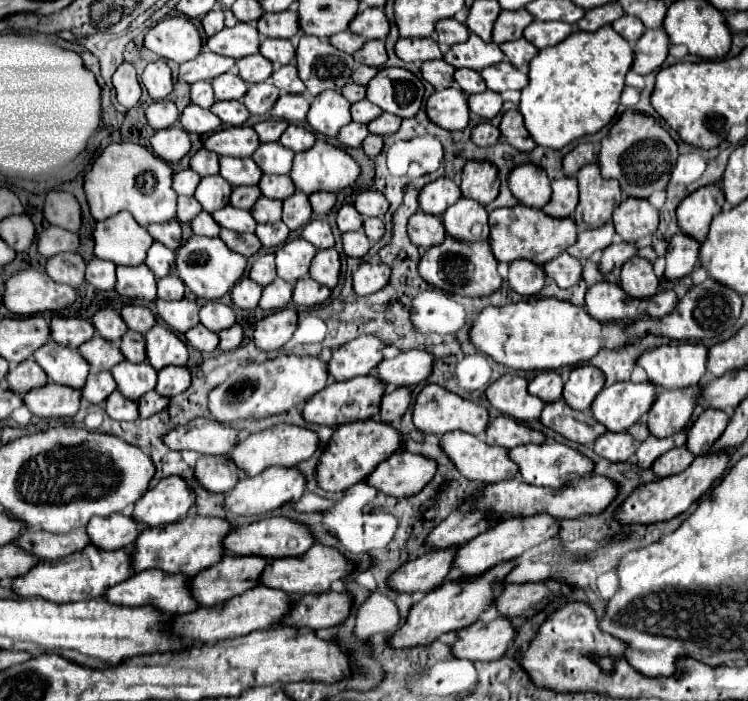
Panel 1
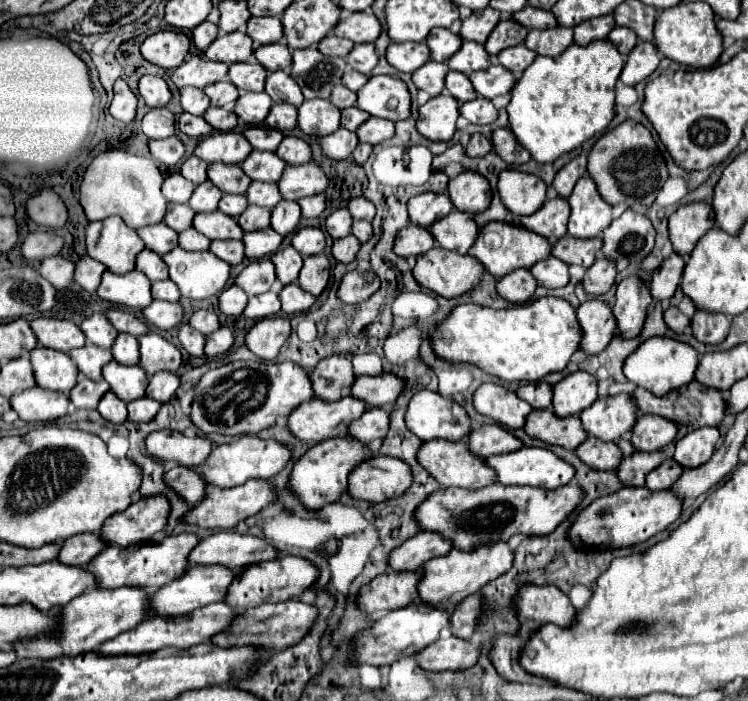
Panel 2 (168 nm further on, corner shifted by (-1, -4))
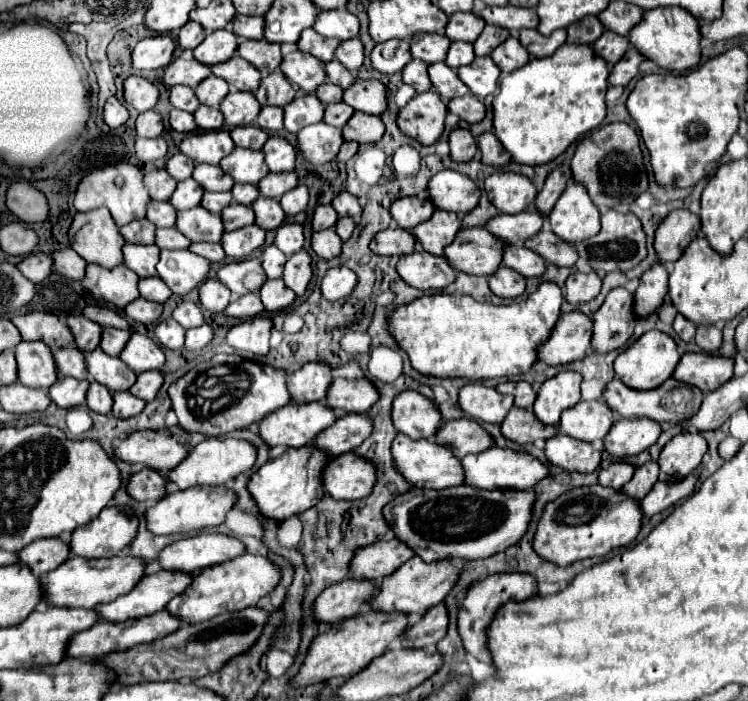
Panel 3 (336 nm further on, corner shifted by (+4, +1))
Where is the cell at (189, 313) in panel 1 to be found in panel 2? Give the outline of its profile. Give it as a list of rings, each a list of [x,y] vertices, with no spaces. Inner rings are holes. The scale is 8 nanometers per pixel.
[[[153,300],[145,310],[143,310],[147,322],[157,326],[159,330],[171,330],[177,328],[183,322],[183,306],[179,302],[163,302],[163,300]]]

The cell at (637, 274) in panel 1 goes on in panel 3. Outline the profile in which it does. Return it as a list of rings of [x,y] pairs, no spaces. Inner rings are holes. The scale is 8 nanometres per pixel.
[[[618,287],[612,289],[602,307],[592,315],[592,351],[610,353],[620,349],[634,331],[632,293]]]

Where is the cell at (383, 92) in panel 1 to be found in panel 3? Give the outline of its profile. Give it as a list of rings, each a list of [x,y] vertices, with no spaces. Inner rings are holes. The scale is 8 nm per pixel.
[[[356,81],[342,95],[342,101],[370,115],[382,115],[386,111],[386,87],[380,81]]]

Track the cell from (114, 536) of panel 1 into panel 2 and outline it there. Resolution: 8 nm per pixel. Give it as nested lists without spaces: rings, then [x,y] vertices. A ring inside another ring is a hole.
[[[83,532],[81,536],[71,536],[69,540],[63,542],[59,562],[69,564],[69,566],[85,566],[97,556],[99,552],[105,550],[105,544],[97,540],[97,532]]]

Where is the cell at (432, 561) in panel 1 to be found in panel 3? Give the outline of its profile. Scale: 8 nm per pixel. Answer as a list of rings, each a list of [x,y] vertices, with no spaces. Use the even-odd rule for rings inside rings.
[[[344,579],[336,585],[330,585],[316,597],[312,613],[320,623],[336,623],[348,619],[366,605],[366,601],[376,593],[376,585],[366,579]]]

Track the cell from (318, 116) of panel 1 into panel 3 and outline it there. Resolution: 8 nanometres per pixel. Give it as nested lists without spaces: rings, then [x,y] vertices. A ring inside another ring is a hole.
[[[304,95],[288,103],[284,107],[284,129],[290,133],[298,133],[302,127],[320,123],[324,119],[324,105],[316,99],[316,95]]]

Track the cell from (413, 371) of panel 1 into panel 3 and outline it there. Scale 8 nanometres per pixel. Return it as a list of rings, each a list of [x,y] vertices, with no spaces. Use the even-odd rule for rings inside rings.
[[[368,377],[360,379],[334,379],[328,387],[326,405],[334,411],[346,413],[368,413],[368,409],[378,401],[378,391]]]

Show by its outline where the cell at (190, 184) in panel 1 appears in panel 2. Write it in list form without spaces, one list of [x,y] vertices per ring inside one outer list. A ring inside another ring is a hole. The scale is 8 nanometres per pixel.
[[[179,172],[169,174],[163,182],[163,194],[169,202],[185,204],[189,202],[189,196],[193,194],[193,190],[195,190],[195,184],[191,180],[185,180]]]

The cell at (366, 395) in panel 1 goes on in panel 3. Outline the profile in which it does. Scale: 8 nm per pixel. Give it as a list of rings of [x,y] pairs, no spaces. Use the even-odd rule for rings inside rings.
[[[324,403],[308,405],[286,405],[258,423],[258,435],[268,445],[284,445],[300,449],[336,421],[332,409]]]

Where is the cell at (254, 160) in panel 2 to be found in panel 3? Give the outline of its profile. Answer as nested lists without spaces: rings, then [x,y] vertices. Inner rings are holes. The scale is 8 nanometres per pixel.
[[[236,147],[218,165],[236,183],[252,183],[252,185],[256,185],[268,173],[262,151],[252,151],[252,149],[242,149],[242,147]]]

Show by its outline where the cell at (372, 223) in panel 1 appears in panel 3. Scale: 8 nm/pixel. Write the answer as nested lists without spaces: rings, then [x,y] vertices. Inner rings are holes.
[[[340,217],[338,223],[336,223],[336,233],[338,233],[338,237],[340,237],[342,241],[348,241],[350,235],[352,235],[352,231],[354,231],[354,227],[356,227],[356,223],[354,223],[352,219]]]

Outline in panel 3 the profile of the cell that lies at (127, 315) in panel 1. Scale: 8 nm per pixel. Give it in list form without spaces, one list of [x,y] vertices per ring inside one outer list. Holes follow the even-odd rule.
[[[88,305],[82,311],[90,321],[102,325],[102,327],[116,327],[116,329],[130,329],[128,321],[114,309],[106,305]]]

